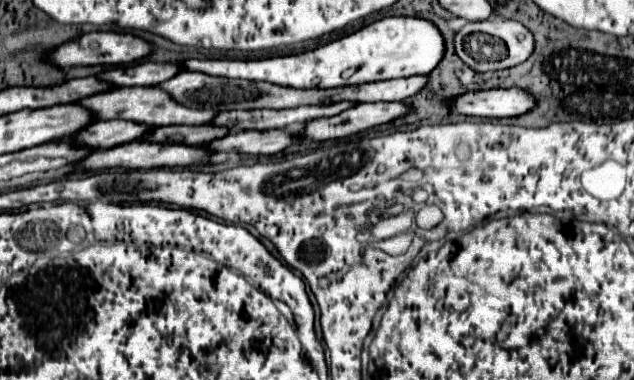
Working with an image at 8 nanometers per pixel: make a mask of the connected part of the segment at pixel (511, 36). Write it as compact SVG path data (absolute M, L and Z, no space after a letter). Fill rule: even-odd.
M488 19L480 23L468 23L458 35L456 35L456 51L460 57L468 57L464 51L464 37L470 33L488 33L492 37L498 37L506 43L508 47L508 57L506 61L498 61L492 65L492 69L504 69L504 67L514 67L518 63L524 63L532 51L534 51L534 33L524 27L518 21L498 21L498 19Z

